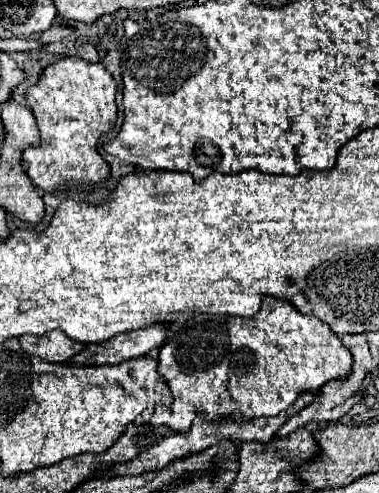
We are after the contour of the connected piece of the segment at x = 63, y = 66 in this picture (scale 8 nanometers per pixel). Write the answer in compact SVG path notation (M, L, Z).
M68 56L68 58L56 60L40 72L38 82L26 90L26 102L28 102L30 110L36 116L36 122L38 122L40 144L24 150L26 172L38 188L52 192L56 188L66 188L66 184L72 180L82 184L82 186L88 186L88 182L100 182L108 176L110 166L98 154L96 144L98 144L102 132L110 130L114 120L116 120L114 94L116 94L116 82L108 74L108 70L100 62L92 64L92 62L82 60L80 56Z

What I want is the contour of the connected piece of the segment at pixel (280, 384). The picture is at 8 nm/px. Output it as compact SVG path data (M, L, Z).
M262 298L262 308L252 318L240 316L216 316L198 314L196 318L182 324L176 334L164 342L160 348L160 374L168 382L174 402L170 406L158 404L154 408L152 426L168 426L172 432L186 432L196 414L206 420L218 420L224 416L234 416L236 420L250 420L258 416L274 416L298 398L302 392L316 392L326 382L334 378L344 378L350 374L352 354L330 330L328 324L314 316L304 316L292 306L288 298Z

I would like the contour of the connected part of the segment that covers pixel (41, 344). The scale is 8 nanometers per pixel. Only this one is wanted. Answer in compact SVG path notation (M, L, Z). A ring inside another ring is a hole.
M52 330L44 336L22 336L20 344L28 350L28 354L58 364L72 360L78 352L84 350L84 344L70 340L62 330Z

